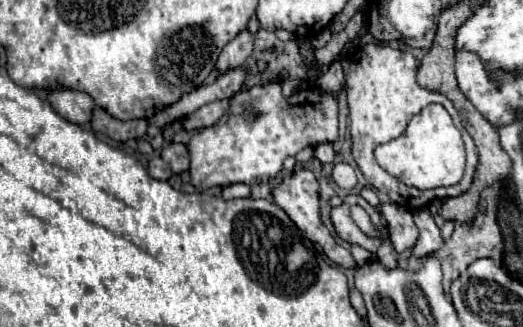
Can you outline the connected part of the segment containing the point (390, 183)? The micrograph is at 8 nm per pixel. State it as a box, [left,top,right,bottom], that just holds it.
[346,42,478,210]

